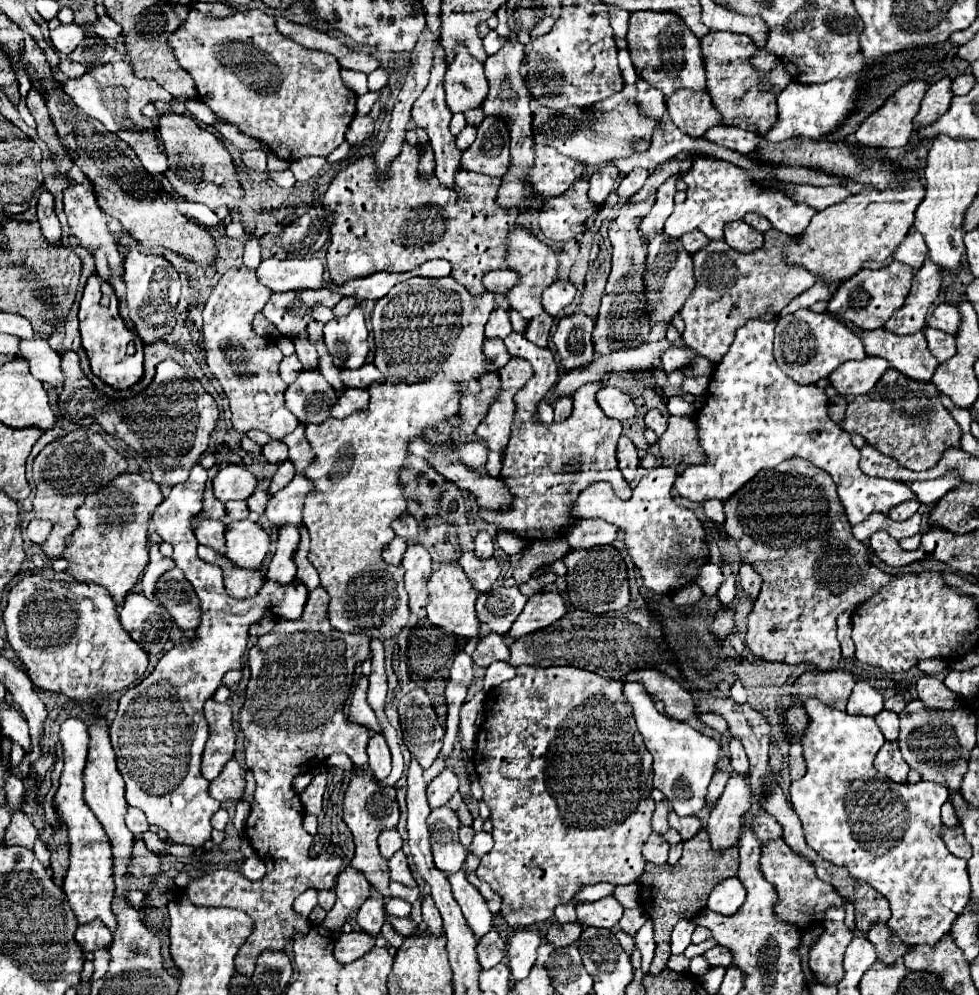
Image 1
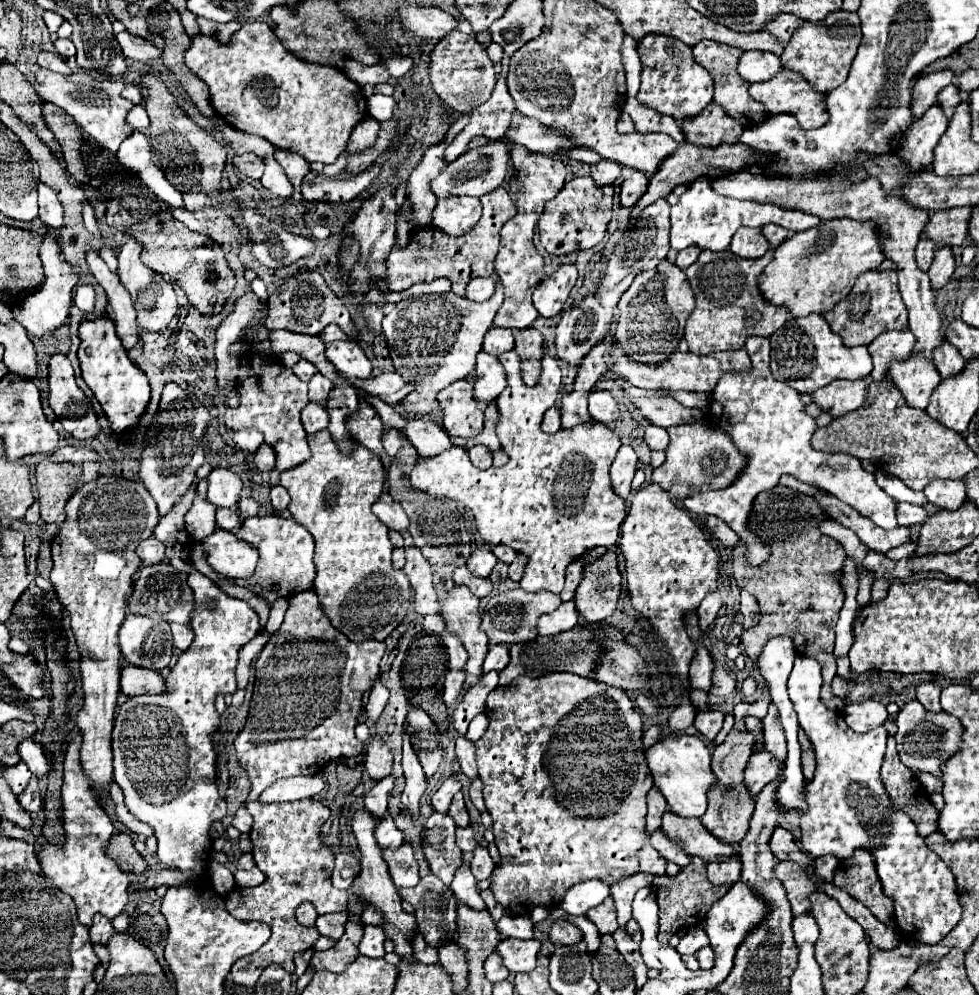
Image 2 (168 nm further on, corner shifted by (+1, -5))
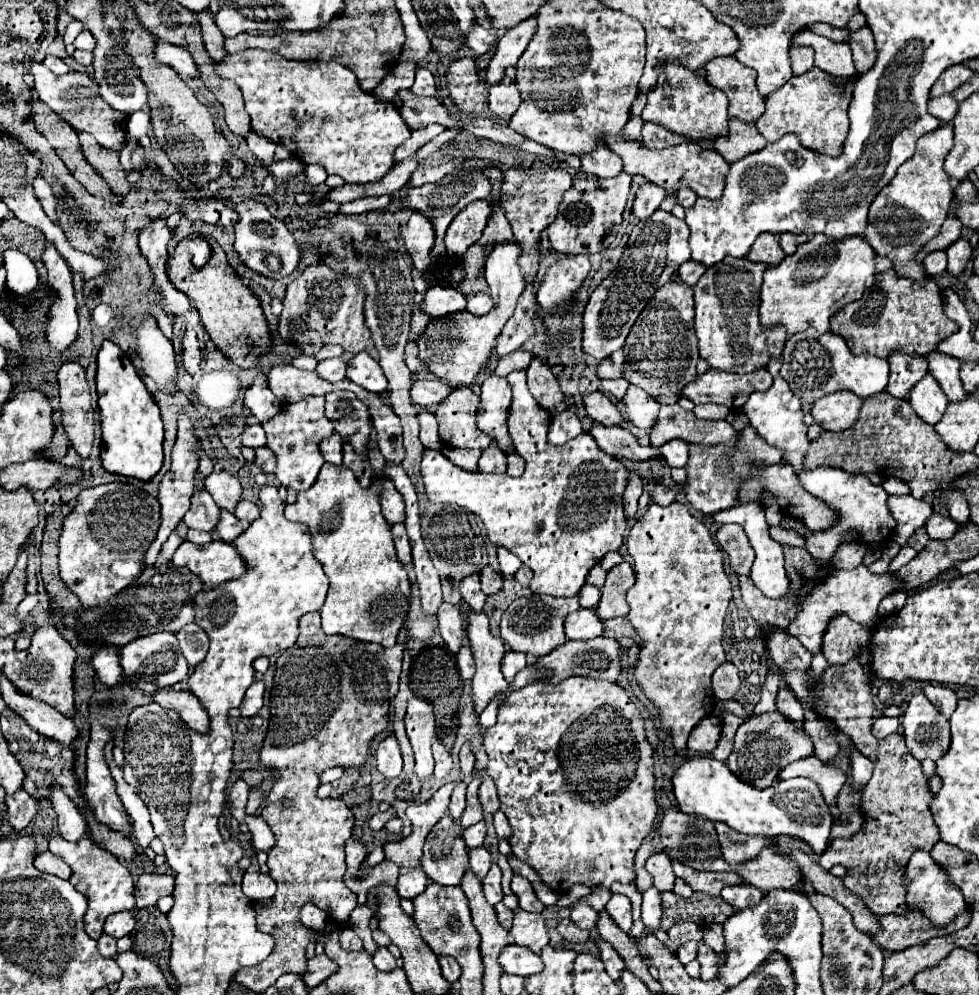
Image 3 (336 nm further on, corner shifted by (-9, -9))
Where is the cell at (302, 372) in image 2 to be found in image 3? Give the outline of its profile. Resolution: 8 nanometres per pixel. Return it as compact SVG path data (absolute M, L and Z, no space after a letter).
M330 358L330 360L322 360L318 362L318 368L316 368L316 374L330 382L330 384L336 384L340 380L344 380L346 376L346 362L342 358Z

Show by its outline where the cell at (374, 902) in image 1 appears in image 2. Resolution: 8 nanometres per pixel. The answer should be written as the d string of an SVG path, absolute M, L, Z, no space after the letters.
M364 926L364 938L362 942L358 944L358 950L362 956L368 956L368 958L382 958L386 952L384 952L384 930L378 928L378 926Z

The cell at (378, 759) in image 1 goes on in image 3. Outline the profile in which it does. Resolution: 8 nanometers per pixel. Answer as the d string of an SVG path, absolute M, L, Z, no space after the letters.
M386 736L384 740L380 740L380 744L376 748L376 768L386 778L400 776L402 756L400 756L400 746L394 736Z

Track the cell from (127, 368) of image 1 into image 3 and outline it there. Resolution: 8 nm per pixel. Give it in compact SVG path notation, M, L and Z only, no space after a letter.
M110 340L102 342L98 352L98 406L102 414L102 464L108 472L132 476L138 480L150 480L162 466L162 440L164 428L160 418L160 408L152 394L144 386L130 358Z

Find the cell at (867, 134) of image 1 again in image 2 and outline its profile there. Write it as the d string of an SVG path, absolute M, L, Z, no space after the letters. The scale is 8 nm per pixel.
M940 70L926 74L916 80L914 84L914 94L912 94L912 112L916 118L920 118L930 106L936 104L938 92L954 82L954 72L952 70Z

